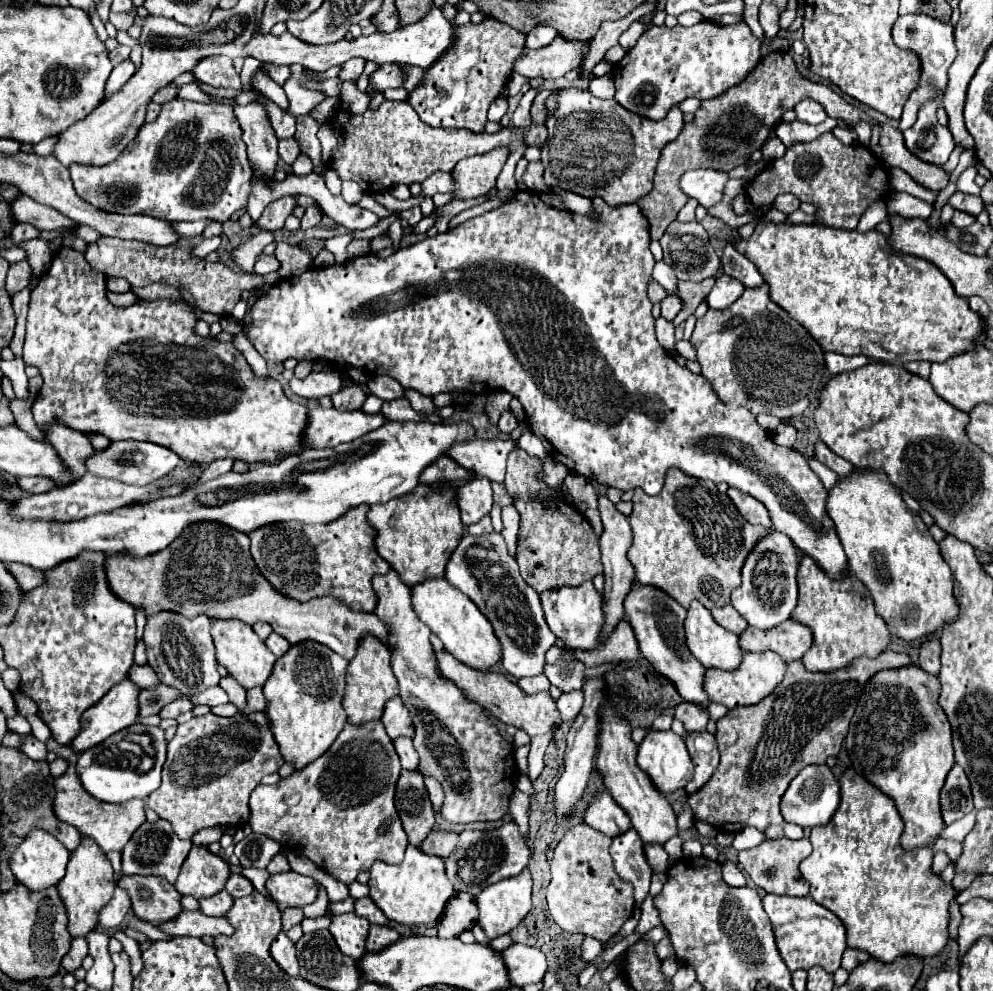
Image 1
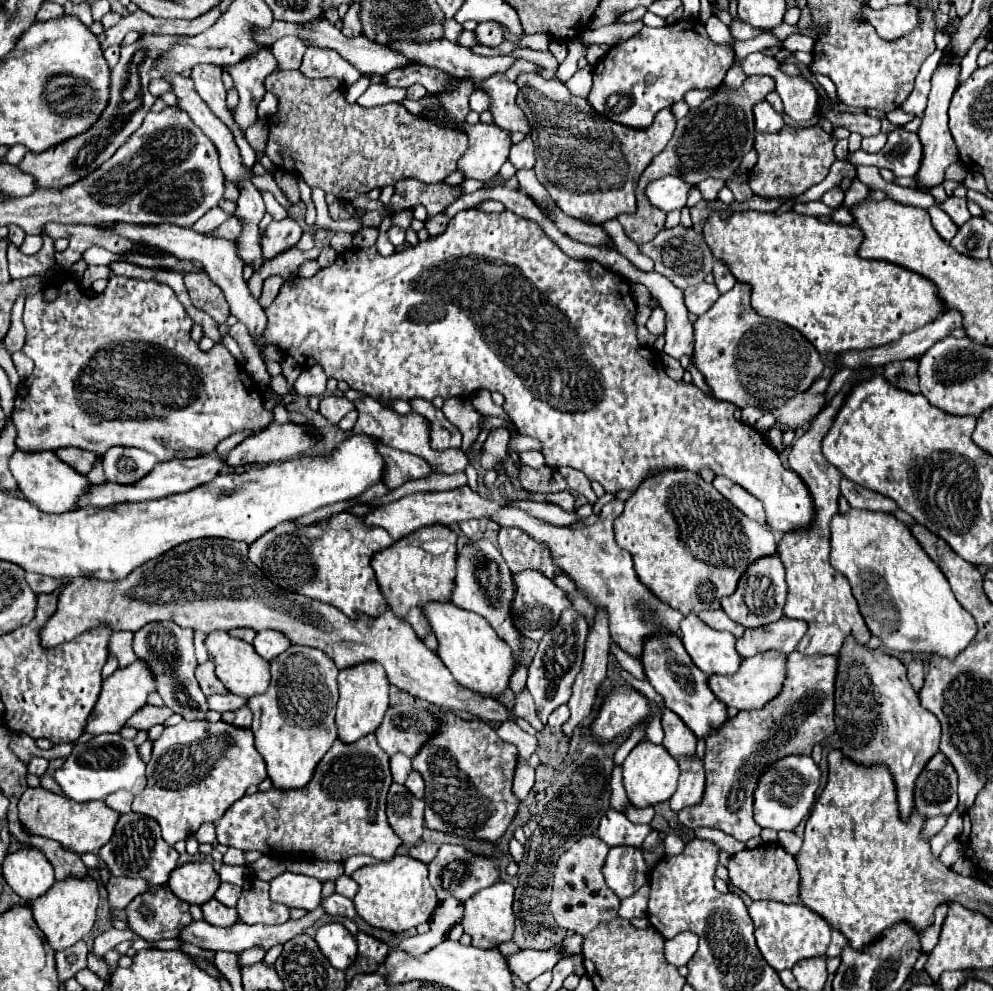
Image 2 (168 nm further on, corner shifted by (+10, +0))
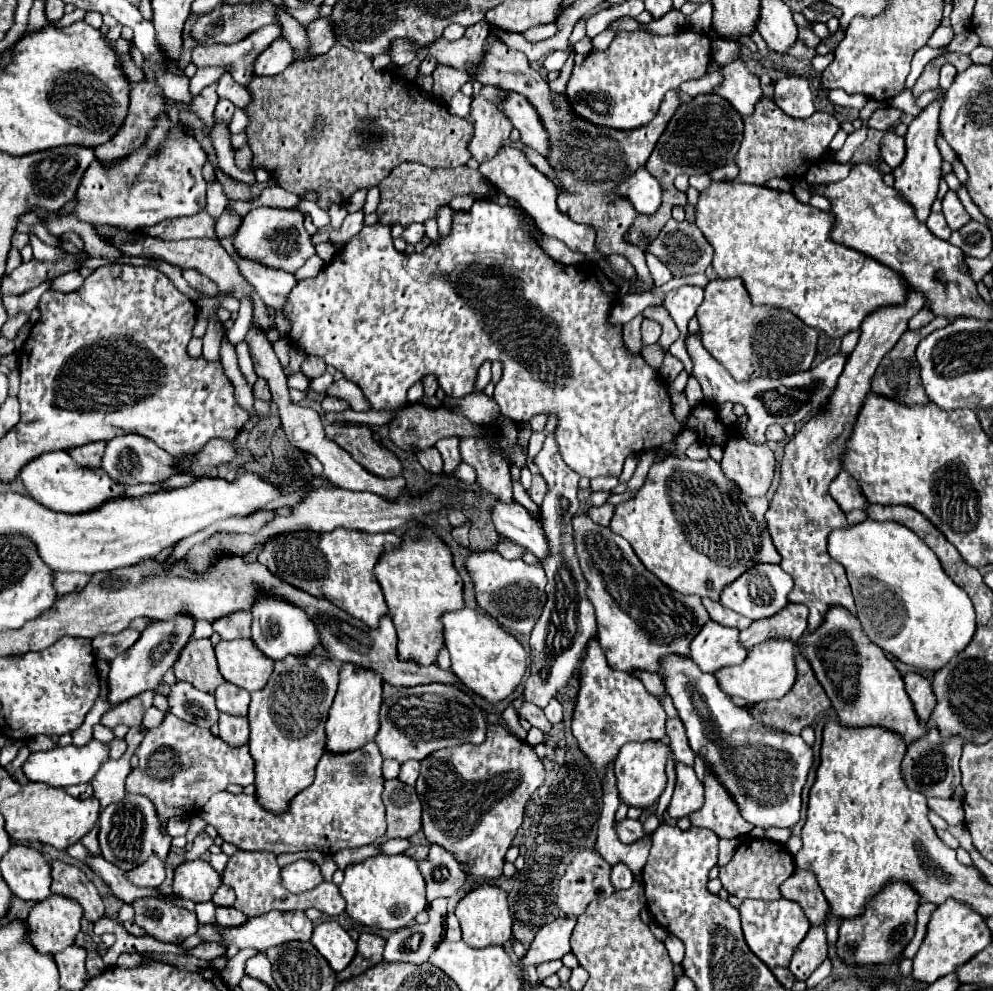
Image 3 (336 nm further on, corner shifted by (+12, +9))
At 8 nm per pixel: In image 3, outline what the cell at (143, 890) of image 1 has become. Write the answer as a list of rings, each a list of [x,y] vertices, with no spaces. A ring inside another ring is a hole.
[[[154,897],[138,899],[132,907],[136,909],[134,921],[162,943],[182,943],[186,937],[194,935],[200,925],[194,913]]]

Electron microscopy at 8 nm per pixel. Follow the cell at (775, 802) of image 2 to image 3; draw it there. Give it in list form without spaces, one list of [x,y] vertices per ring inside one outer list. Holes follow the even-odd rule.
[[[666,657],[666,659],[662,661],[662,677],[664,677],[664,683],[666,683],[666,693],[672,697],[674,707],[676,707],[676,711],[678,711],[678,717],[682,719],[682,723],[684,723],[684,727],[686,727],[686,735],[688,735],[688,741],[690,741],[692,751],[694,751],[696,755],[700,755],[700,757],[704,759],[704,765],[706,765],[716,777],[722,779],[722,785],[726,785],[726,789],[730,789],[730,793],[734,795],[734,801],[738,801],[738,811],[742,813],[742,817],[744,817],[748,823],[752,823],[754,827],[762,827],[762,829],[770,829],[770,827],[794,827],[794,825],[798,823],[798,819],[800,819],[800,793],[802,793],[802,787],[804,787],[804,783],[806,783],[808,769],[812,767],[812,749],[810,749],[810,745],[806,745],[800,735],[782,733],[782,731],[778,731],[778,729],[770,729],[770,727],[754,721],[754,717],[750,717],[750,713],[748,713],[746,709],[736,707],[736,705],[730,701],[730,697],[718,687],[714,675],[702,673],[702,671],[698,669],[698,665],[696,665],[692,659],[688,659],[688,657]]]

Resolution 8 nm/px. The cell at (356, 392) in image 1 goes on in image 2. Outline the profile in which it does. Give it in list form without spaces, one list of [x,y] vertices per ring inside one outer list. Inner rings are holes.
[[[332,394],[322,398],[319,405],[319,412],[332,424],[338,424],[350,410],[354,410],[354,404],[340,396],[340,394]]]

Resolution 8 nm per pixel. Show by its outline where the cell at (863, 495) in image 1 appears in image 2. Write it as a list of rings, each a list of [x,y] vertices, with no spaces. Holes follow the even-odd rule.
[[[850,508],[846,514],[832,518],[832,552],[830,564],[842,572],[852,586],[852,594],[858,600],[860,612],[874,636],[882,640],[888,650],[896,652],[936,652],[946,658],[954,658],[974,638],[976,624],[972,616],[958,604],[950,584],[938,564],[922,550],[910,528],[890,512],[856,510]]]

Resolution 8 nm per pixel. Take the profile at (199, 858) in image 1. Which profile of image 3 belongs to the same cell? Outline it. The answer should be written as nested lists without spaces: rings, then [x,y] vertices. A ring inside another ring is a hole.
[[[196,859],[188,861],[174,871],[174,895],[190,899],[194,903],[204,903],[212,899],[212,893],[222,883],[218,871],[212,869],[208,861]]]

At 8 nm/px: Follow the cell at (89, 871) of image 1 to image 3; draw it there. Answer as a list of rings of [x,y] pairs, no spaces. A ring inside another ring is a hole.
[[[50,895],[36,903],[26,919],[28,941],[42,955],[56,955],[70,947],[80,931],[82,907],[66,897]]]

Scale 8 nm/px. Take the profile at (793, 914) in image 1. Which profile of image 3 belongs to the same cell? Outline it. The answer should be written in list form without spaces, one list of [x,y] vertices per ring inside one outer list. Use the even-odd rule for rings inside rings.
[[[746,899],[738,911],[742,917],[744,939],[746,939],[746,945],[752,949],[752,953],[758,959],[762,959],[770,969],[788,967],[794,949],[800,945],[800,941],[806,937],[810,929],[810,921],[804,917],[804,911],[800,909],[800,905],[788,899],[776,899],[776,901]]]

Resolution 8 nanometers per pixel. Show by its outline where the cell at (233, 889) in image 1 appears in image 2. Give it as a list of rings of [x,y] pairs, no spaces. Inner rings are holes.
[[[222,882],[214,896],[216,896],[216,900],[222,902],[224,906],[236,906],[236,902],[238,902],[238,898],[240,898],[240,890],[242,890],[242,888],[236,886],[236,884]]]

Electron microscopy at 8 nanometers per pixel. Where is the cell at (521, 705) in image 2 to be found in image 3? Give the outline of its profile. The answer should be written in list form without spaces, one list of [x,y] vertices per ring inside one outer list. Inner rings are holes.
[[[524,703],[522,707],[520,707],[520,717],[524,717],[532,727],[538,727],[540,731],[544,731],[544,733],[548,733],[550,729],[552,729],[552,723],[550,721],[546,721],[546,715],[544,715],[544,711],[542,709],[538,709],[536,705],[530,705],[530,703]]]

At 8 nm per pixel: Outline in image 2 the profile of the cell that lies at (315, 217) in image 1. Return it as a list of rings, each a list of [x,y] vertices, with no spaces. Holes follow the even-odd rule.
[[[294,218],[272,222],[266,228],[266,236],[262,240],[264,258],[274,258],[276,254],[296,246],[300,236],[302,236],[302,228],[300,228],[300,224]]]

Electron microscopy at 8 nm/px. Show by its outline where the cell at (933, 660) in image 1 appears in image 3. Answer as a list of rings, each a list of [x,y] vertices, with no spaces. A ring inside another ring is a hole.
[[[906,673],[904,685],[906,685],[906,693],[914,705],[914,713],[918,717],[918,721],[928,723],[932,709],[936,705],[936,697],[934,697],[930,681],[918,673]]]

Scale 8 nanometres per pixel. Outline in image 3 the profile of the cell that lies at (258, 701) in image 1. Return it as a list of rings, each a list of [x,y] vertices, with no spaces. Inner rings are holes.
[[[220,713],[220,737],[230,747],[246,745],[248,743],[248,719],[246,717],[232,717],[226,713]]]

